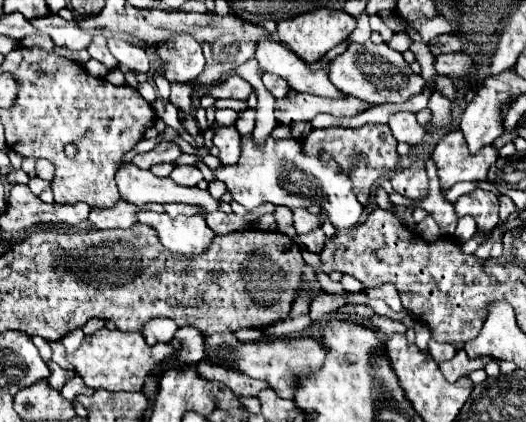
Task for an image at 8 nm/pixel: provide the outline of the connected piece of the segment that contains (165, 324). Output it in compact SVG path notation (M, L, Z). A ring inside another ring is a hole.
M160 317L160 319L154 319L152 323L146 323L142 335L146 337L146 343L148 345L156 345L160 341L162 343L168 343L174 337L176 331L178 331L178 325L172 319Z

